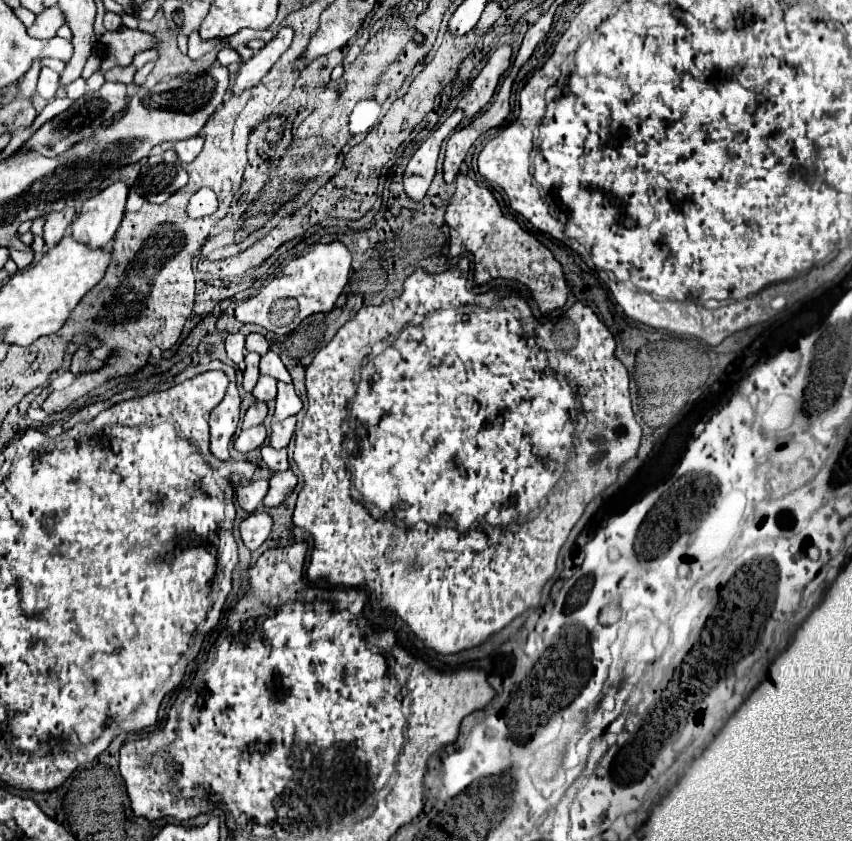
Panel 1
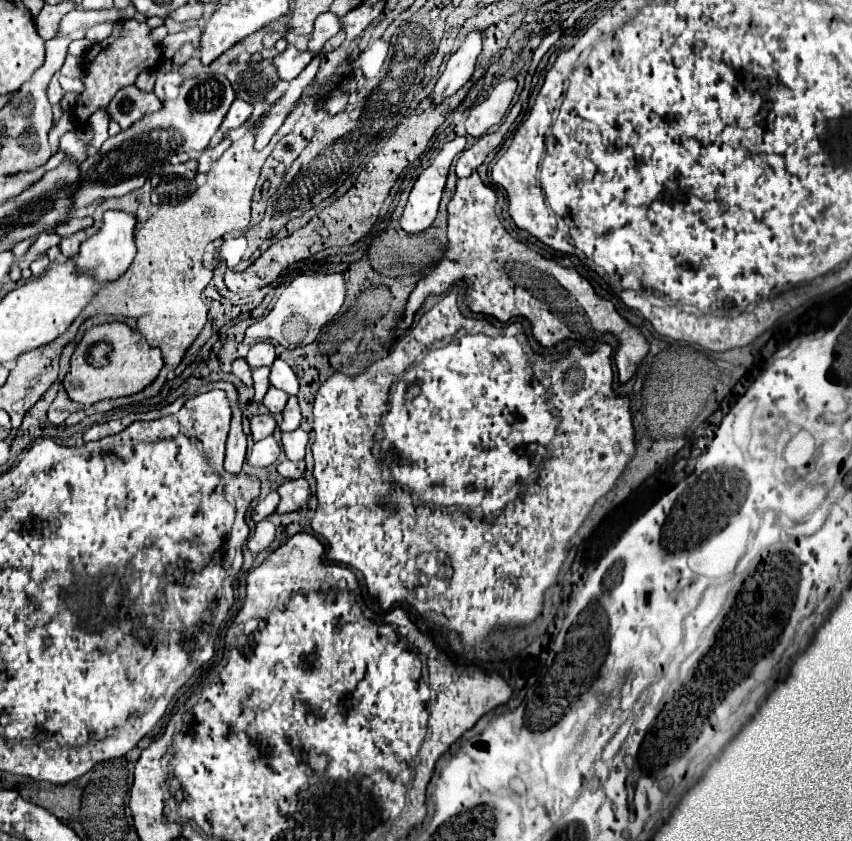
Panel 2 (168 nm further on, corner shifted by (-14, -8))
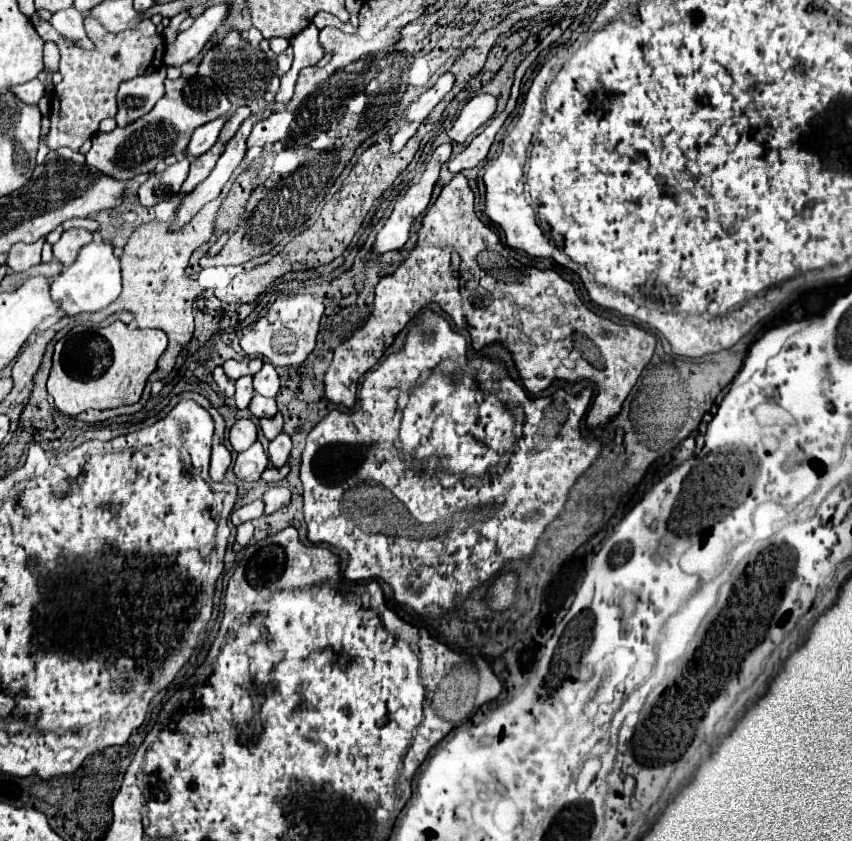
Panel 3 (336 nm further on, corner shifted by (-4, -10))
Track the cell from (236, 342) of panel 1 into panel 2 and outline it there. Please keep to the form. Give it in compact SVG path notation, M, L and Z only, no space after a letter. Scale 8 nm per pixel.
M236 359L232 363L232 373L244 383L244 385L252 385L252 371L248 367L248 363L244 359Z

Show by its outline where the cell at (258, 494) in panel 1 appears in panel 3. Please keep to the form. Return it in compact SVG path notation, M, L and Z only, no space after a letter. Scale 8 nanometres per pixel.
M256 499L256 501L240 507L238 511L234 511L232 513L232 523L234 525L240 525L244 521L254 521L254 519L258 519L262 515L264 515L264 501L262 499Z

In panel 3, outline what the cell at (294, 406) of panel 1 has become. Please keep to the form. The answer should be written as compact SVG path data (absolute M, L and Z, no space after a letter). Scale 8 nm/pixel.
M276 413L274 417L270 417L270 419L262 419L262 421L260 421L262 433L266 435L266 439L268 439L268 441L272 441L272 439L282 431L282 425L284 425L282 413Z

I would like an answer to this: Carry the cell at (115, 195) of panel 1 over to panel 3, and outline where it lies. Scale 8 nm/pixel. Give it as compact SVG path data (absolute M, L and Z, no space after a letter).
M94 241L80 249L76 261L66 267L52 281L52 297L60 301L60 307L66 315L76 315L82 311L100 311L108 307L120 295L120 259L114 255L110 241Z

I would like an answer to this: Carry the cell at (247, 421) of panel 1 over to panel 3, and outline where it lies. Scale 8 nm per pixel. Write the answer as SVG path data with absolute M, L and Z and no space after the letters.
M240 419L230 429L230 443L234 451L244 451L256 441L256 435L258 435L258 427L250 419Z

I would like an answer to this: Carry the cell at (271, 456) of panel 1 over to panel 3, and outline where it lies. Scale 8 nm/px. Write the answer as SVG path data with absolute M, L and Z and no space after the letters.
M284 465L284 467L268 467L264 473L262 473L262 479L266 481L266 483L278 483L280 479L284 479L286 475L288 475L288 471L290 471L290 465Z

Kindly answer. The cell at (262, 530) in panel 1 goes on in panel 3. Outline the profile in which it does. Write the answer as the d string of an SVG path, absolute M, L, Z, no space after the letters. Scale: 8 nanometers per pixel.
M250 521L242 523L242 525L238 527L238 535L236 535L236 541L234 541L234 549L236 549L236 551L244 549L244 547L250 543L252 535L254 535L254 525L252 525Z

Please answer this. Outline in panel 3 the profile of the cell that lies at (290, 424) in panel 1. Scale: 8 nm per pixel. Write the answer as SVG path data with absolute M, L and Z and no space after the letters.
M280 433L276 439L270 441L270 447L268 447L268 457L272 461L274 467L282 467L288 457L290 457L290 451L292 451L292 441L286 433Z

